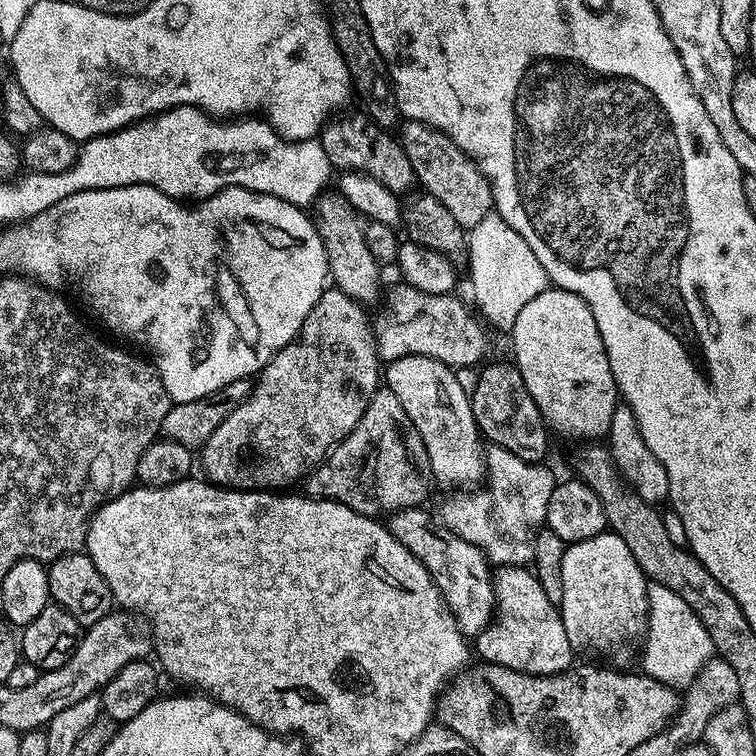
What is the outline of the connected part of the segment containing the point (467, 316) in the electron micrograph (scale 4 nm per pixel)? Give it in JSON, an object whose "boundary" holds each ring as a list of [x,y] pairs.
{"boundary":[[[403,282],[397,284],[392,292],[392,324],[386,325],[384,333],[378,336],[381,361],[391,362],[403,356],[429,356],[457,370],[472,368],[485,359],[483,356],[488,352],[485,325],[472,308],[473,313],[459,300],[459,295],[426,294]]]}

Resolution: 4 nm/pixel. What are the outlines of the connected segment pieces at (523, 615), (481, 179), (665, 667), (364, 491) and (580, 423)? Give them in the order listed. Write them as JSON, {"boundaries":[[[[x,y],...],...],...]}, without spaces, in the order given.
{"boundaries":[[[[497,567],[494,583],[497,614],[488,629],[475,637],[475,655],[477,652],[485,664],[506,666],[531,676],[557,676],[573,667],[574,653],[559,607],[548,601],[536,575],[527,567]]],[[[404,120],[398,128],[398,139],[410,158],[410,166],[416,175],[416,184],[429,192],[454,217],[461,228],[469,230],[493,211],[492,187],[482,170],[445,132],[417,120]]],[[[655,582],[648,586],[648,635],[642,644],[643,675],[677,690],[687,689],[696,675],[713,659],[712,639],[698,614],[674,590]]],[[[381,386],[370,398],[358,426],[354,426],[354,430],[350,430],[345,440],[337,444],[325,456],[324,461],[308,473],[302,487],[303,491],[313,498],[336,500],[363,516],[387,518],[407,508],[421,507],[428,496],[428,487],[433,487],[433,484],[426,446],[418,430],[414,430],[410,418],[406,418],[406,410],[402,410],[398,394],[394,394],[386,386]]],[[[549,286],[522,308],[510,329],[510,335],[516,368],[522,374],[522,382],[526,382],[526,390],[530,390],[530,398],[534,398],[549,429],[558,428],[566,436],[577,436],[580,442],[596,442],[607,437],[618,403],[618,393],[602,334],[598,334],[598,322],[594,322],[594,314],[590,314],[588,303],[565,288]]]]}

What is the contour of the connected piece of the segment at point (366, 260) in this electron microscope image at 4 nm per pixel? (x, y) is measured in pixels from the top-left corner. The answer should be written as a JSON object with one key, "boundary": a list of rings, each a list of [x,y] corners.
{"boundary":[[[336,190],[321,195],[318,201],[319,208],[318,227],[326,250],[331,283],[355,300],[369,302],[368,300],[378,299],[382,266],[366,246],[361,217],[352,209],[350,202],[346,202],[346,198]]]}

